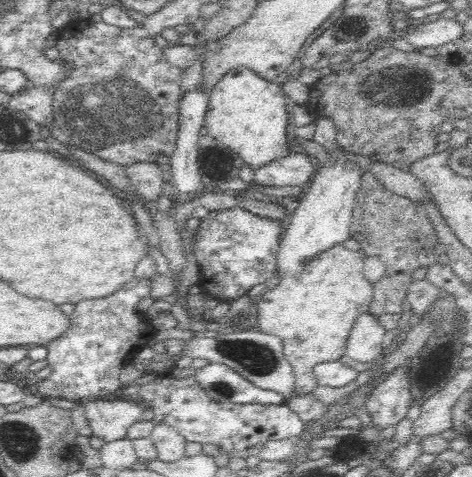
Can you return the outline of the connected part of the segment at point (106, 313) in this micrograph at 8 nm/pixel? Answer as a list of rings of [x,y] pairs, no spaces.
[[[133,278],[109,297],[76,303],[72,314],[68,315],[67,331],[46,345],[48,349],[46,360],[48,367],[51,368],[51,374],[44,381],[33,380],[39,389],[38,394],[45,397],[46,400],[61,397],[61,399],[69,399],[69,401],[86,402],[101,400],[122,389],[119,382],[121,369],[131,360],[136,359],[137,353],[156,336],[155,328],[151,326],[151,323],[145,321],[144,315],[139,314],[135,307],[143,297],[149,296],[150,287],[151,280]]]

